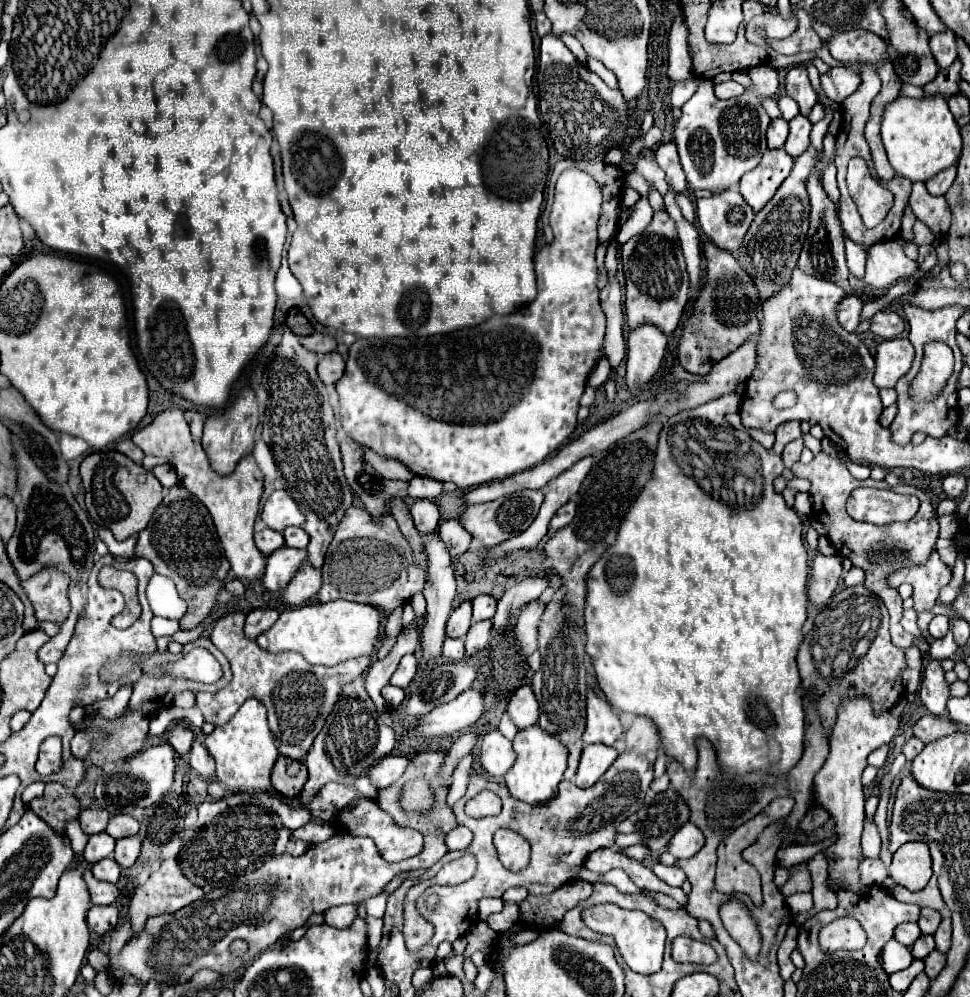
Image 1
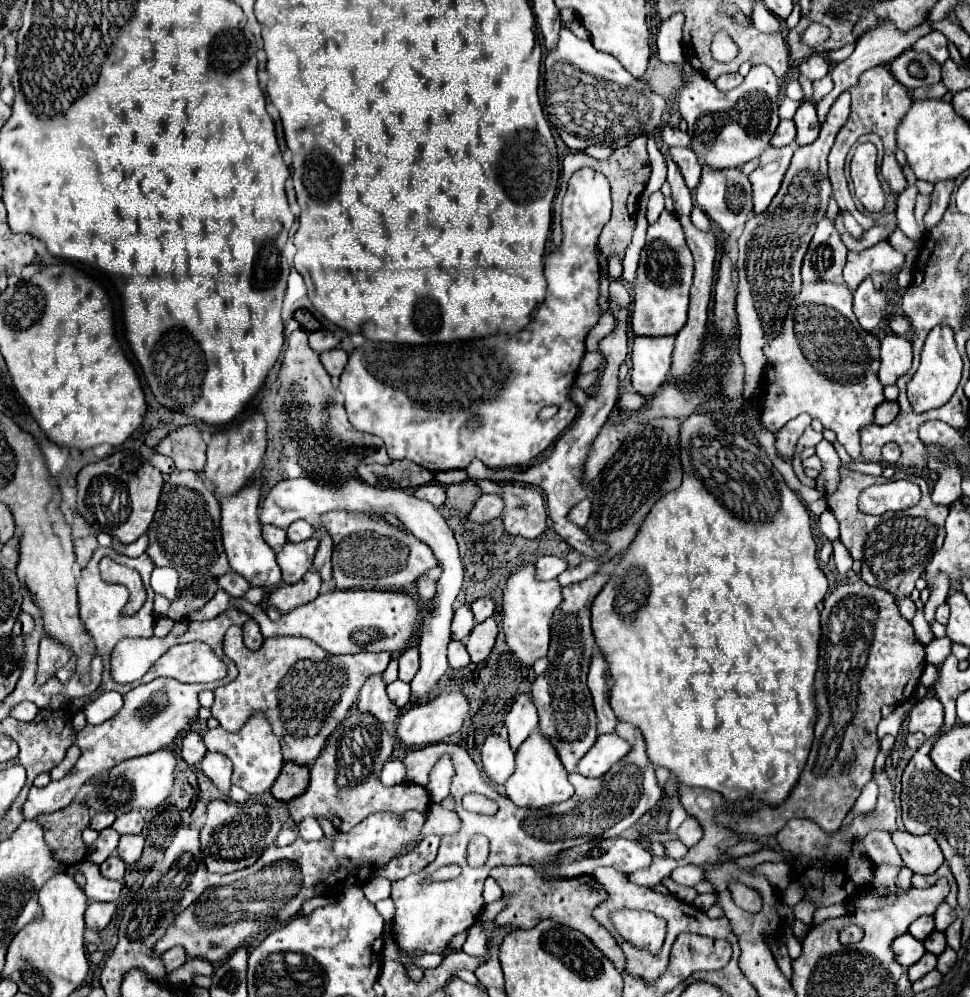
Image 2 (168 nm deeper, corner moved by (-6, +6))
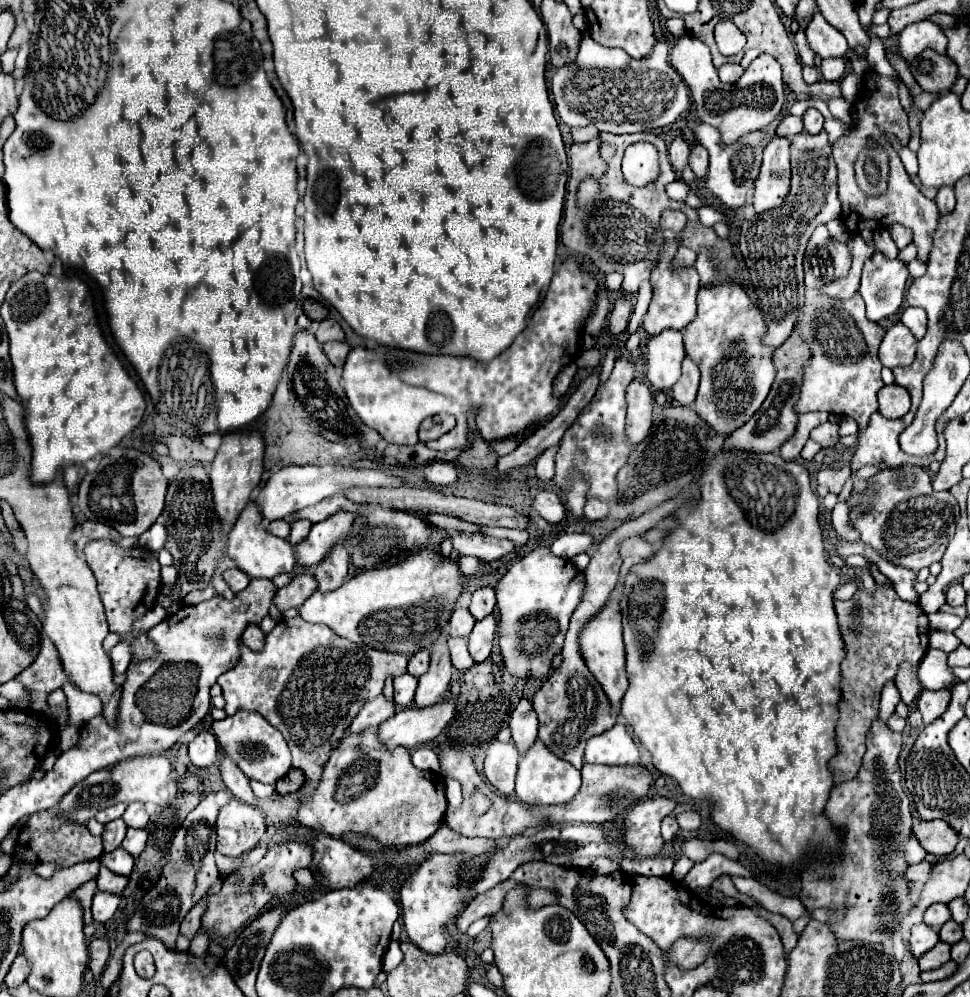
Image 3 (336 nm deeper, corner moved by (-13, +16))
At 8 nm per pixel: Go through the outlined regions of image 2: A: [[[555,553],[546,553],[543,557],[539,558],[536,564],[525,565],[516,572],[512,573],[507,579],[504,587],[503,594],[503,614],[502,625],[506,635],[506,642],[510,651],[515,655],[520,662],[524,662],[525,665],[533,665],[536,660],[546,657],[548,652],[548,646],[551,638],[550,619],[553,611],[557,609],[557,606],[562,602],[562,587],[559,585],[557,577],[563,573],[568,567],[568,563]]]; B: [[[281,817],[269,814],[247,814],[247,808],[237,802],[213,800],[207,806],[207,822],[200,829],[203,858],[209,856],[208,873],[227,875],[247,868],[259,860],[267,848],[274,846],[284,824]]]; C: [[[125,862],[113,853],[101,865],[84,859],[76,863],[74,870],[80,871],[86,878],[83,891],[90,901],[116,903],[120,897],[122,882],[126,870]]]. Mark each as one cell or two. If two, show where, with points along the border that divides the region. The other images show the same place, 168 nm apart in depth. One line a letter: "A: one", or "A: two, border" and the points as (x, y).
A: two, border (534, 565), (534, 577), (536, 579), (556, 579)
B: one
C: two, border (100, 865), (99, 871), (102, 875), (120, 881)

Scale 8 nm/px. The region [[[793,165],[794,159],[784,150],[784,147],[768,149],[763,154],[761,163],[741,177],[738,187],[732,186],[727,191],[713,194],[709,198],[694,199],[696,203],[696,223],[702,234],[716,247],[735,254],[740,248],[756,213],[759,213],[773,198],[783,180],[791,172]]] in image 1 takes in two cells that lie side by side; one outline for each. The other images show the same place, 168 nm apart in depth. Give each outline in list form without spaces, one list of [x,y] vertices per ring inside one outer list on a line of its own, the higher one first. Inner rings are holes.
[[[784,147],[768,149],[761,163],[741,177],[738,188],[743,199],[754,212],[759,213],[773,198],[794,165],[794,159]]]
[[[732,186],[720,194],[713,194],[709,198],[697,198],[694,201],[696,203],[696,223],[702,234],[716,247],[735,254],[756,215],[756,212],[743,199],[740,189]]]

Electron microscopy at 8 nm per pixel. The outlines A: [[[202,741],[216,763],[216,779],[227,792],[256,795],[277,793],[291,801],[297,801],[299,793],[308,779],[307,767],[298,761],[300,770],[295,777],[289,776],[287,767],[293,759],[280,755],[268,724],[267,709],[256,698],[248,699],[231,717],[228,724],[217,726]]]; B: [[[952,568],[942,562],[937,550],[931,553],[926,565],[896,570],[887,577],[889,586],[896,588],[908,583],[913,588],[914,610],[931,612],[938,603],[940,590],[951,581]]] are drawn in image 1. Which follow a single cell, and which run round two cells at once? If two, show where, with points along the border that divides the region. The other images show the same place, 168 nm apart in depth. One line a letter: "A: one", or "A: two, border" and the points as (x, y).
A: two, border (279, 754), (276, 757), (269, 777), (272, 791)
B: one

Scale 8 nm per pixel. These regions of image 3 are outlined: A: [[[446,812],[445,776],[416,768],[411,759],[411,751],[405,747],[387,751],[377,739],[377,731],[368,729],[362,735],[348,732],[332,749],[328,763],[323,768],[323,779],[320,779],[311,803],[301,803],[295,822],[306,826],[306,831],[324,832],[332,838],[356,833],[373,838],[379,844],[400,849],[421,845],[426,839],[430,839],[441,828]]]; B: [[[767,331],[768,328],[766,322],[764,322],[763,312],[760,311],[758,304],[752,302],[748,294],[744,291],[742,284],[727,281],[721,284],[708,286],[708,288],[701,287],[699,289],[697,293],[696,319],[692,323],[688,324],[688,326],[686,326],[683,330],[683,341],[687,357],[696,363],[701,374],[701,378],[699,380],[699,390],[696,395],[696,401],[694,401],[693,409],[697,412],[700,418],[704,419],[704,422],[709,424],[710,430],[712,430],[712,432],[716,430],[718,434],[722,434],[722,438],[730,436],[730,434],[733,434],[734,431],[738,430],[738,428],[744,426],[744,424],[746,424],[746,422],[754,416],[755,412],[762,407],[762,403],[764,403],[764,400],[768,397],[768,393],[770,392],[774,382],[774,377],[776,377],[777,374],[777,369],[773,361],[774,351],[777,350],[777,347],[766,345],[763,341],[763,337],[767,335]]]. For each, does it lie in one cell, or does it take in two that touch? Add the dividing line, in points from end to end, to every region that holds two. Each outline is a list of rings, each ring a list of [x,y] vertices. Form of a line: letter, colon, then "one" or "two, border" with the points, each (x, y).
A: one
B: one

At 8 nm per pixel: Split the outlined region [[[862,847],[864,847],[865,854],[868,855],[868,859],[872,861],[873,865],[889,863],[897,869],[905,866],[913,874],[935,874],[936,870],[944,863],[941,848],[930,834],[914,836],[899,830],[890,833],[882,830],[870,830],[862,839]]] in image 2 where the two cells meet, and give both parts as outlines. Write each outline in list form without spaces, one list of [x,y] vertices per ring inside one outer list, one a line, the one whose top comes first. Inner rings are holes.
[[[870,830],[862,839],[862,847],[873,865],[889,863],[897,869],[904,866],[891,834],[882,830]]]
[[[899,830],[890,834],[903,865],[913,874],[935,874],[936,870],[943,865],[944,857],[941,848],[930,834],[914,836]]]

